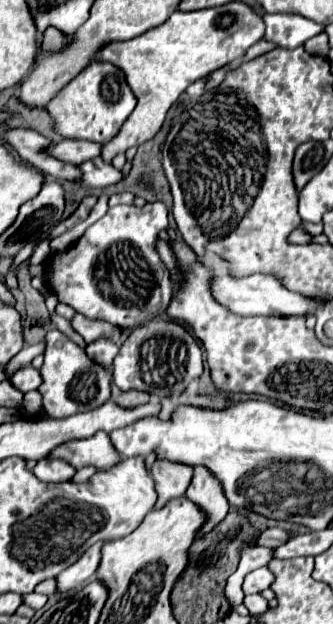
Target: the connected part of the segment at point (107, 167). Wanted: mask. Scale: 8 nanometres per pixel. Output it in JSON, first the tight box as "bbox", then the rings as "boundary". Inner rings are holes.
{"bbox":[76,158,122,188],"boundary":[[[92,158],[78,166],[80,166],[80,182],[76,184],[82,188],[106,188],[122,180],[120,170],[116,170],[112,164],[106,164],[102,158]]]}

